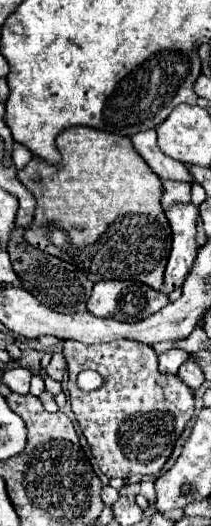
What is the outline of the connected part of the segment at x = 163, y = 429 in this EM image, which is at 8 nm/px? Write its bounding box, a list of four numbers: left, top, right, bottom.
[63,340,193,478]

